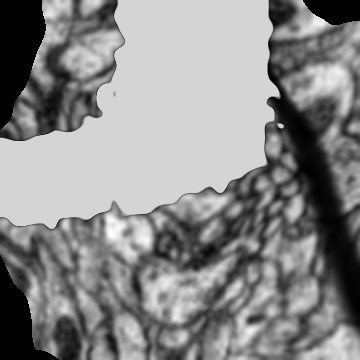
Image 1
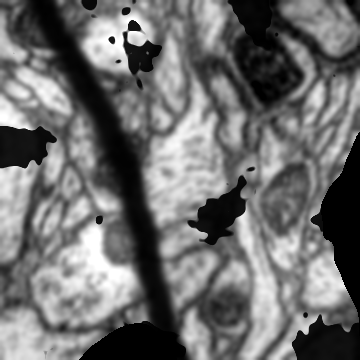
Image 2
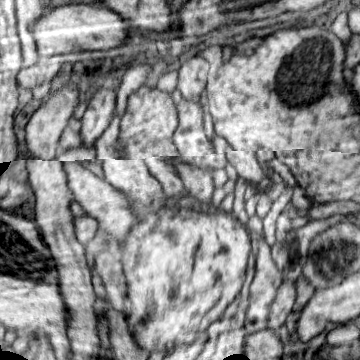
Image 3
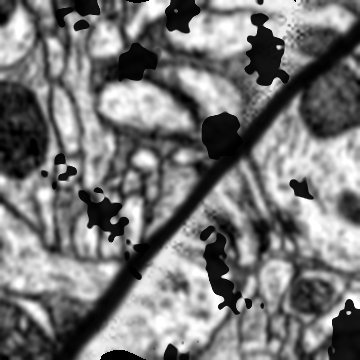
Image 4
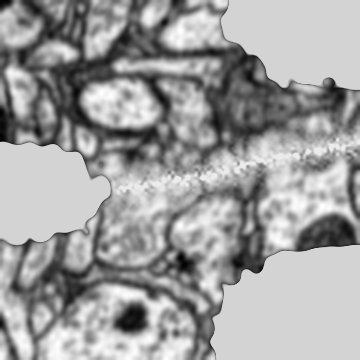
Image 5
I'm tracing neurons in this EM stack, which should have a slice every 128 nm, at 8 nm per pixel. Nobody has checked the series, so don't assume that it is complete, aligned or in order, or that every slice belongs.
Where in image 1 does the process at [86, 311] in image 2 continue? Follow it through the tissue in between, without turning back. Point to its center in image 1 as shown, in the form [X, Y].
[172, 293]

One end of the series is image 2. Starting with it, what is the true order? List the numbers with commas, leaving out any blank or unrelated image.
2, 5, 4, 3, 1

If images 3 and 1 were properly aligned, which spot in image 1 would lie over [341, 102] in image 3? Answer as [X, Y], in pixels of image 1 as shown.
[351, 147]

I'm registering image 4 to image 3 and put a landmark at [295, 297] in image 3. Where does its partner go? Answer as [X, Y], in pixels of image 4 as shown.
[283, 321]

